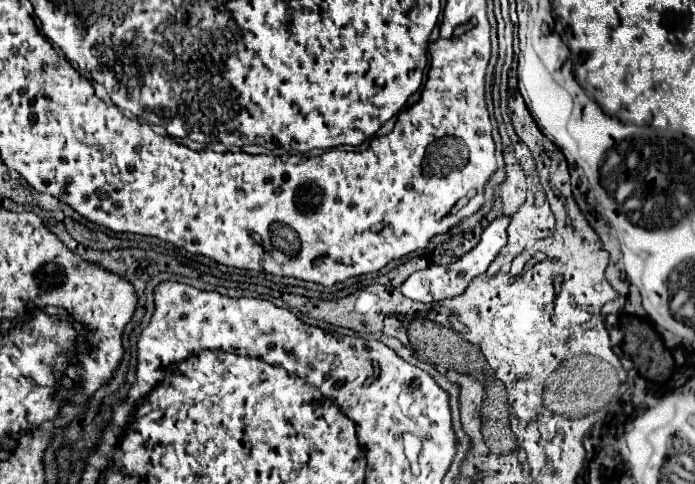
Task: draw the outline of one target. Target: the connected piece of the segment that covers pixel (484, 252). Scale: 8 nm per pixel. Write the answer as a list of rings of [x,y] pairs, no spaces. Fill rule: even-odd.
[[[500,215],[496,217],[482,233],[482,239],[480,243],[468,251],[464,257],[460,257],[458,261],[450,263],[450,265],[432,265],[428,269],[422,269],[422,271],[416,271],[412,273],[400,287],[400,293],[408,299],[414,299],[414,301],[422,301],[422,303],[432,303],[432,301],[442,301],[442,299],[448,299],[448,297],[456,297],[460,295],[474,277],[486,273],[488,265],[494,261],[494,257],[498,255],[498,251],[506,245],[508,241],[508,233],[506,233],[506,227],[510,223],[510,217],[508,215]]]

